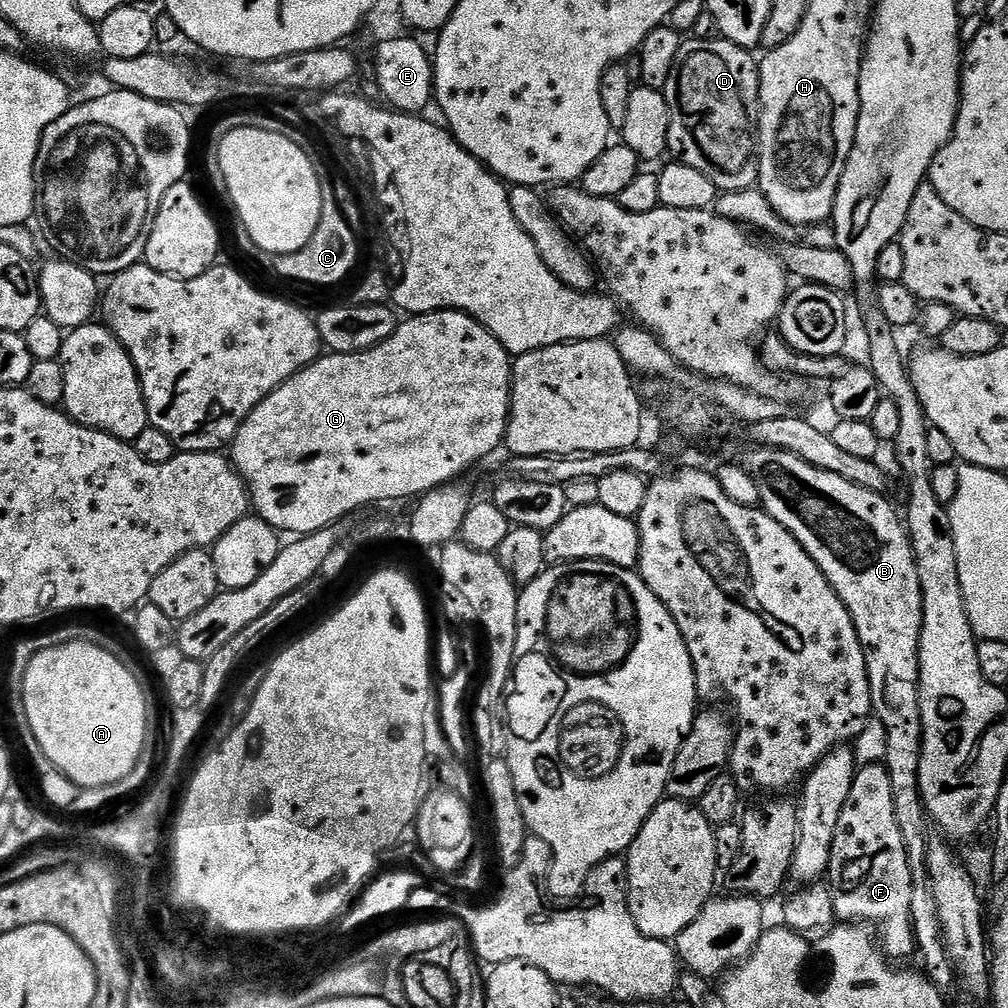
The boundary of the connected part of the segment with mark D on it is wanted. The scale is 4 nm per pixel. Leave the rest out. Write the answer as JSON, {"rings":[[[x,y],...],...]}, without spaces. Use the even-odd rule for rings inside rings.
{"rings":[[[688,38],[683,41],[678,50],[678,58],[674,58],[674,70],[670,70],[670,78],[662,89],[666,102],[670,106],[670,134],[668,135],[668,152],[679,163],[686,166],[694,166],[694,170],[702,170],[710,182],[720,192],[741,192],[753,187],[760,179],[760,157],[758,155],[758,133],[760,131],[760,69],[758,60],[749,49],[740,48],[734,42],[717,38],[715,40],[697,40]]]}

